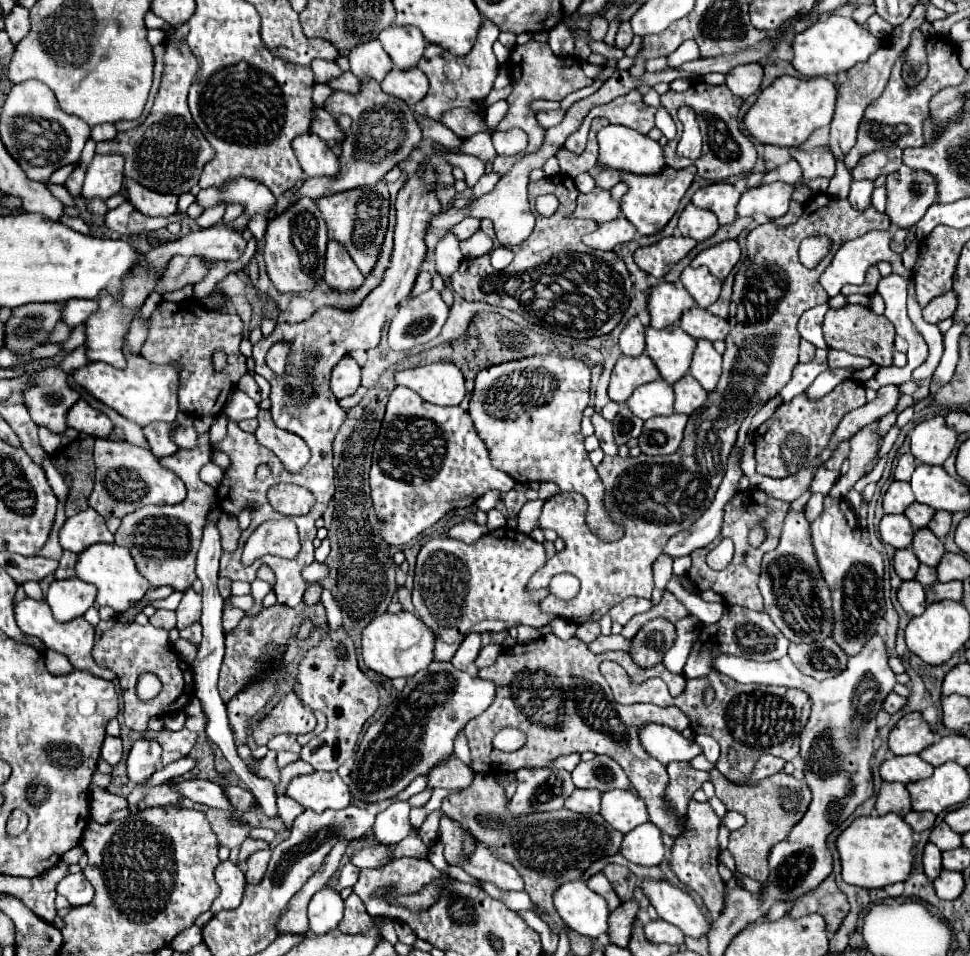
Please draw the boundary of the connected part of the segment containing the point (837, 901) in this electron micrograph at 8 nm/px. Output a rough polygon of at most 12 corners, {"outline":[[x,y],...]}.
{"outline":[[829,875],[795,902],[789,917],[823,915],[829,935],[849,913],[847,897]]}

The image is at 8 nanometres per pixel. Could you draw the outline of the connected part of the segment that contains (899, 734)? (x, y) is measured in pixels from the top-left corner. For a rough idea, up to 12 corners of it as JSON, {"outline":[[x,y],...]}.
{"outline":[[907,713],[889,733],[895,755],[921,753],[935,733],[919,713]]}

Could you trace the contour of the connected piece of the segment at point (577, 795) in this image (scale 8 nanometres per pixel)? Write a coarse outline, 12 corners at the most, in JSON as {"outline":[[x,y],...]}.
{"outline":[[575,789],[565,807],[577,813],[597,813],[601,791]]}

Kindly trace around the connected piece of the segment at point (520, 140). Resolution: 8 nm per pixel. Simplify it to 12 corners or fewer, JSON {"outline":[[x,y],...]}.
{"outline":[[519,127],[491,135],[497,155],[525,153],[527,133]]}

